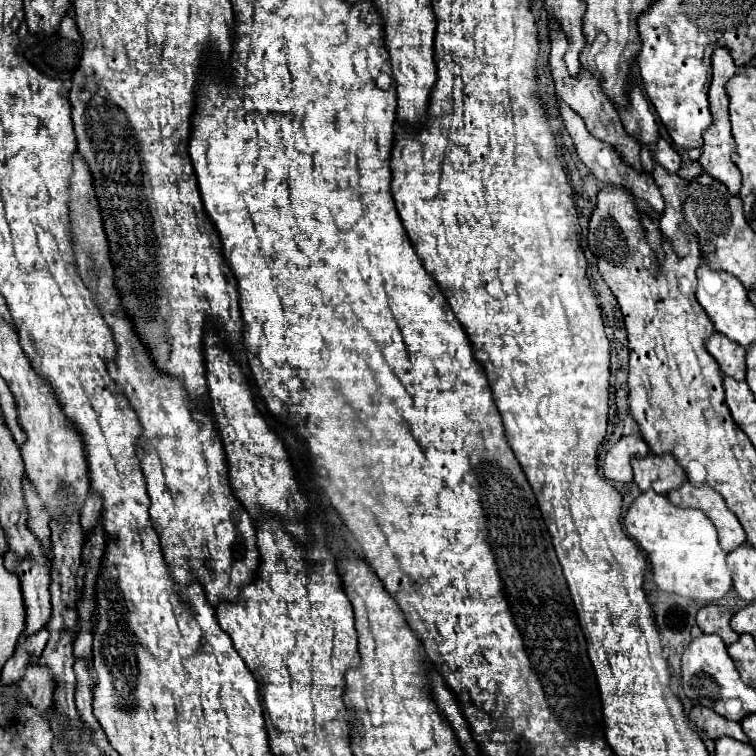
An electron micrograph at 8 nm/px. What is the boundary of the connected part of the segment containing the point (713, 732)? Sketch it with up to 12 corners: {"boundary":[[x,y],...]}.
{"boundary":[[693,706],[689,722],[707,738],[735,738],[749,744],[739,722],[725,720],[711,708]]}

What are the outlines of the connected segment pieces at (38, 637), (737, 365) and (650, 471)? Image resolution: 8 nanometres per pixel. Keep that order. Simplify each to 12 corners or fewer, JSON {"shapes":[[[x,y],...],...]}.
{"shapes":[[[45,628],[33,636],[31,650],[35,656],[41,656],[49,632]],[[713,332],[705,348],[725,376],[745,380],[743,346]],[[649,454],[633,464],[643,492],[659,494],[687,482],[675,458]]]}

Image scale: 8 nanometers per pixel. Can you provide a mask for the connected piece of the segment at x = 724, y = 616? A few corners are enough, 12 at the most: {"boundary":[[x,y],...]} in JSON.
{"boundary":[[721,604],[697,612],[703,634],[717,634],[727,646],[739,638],[729,628],[731,612]]}

